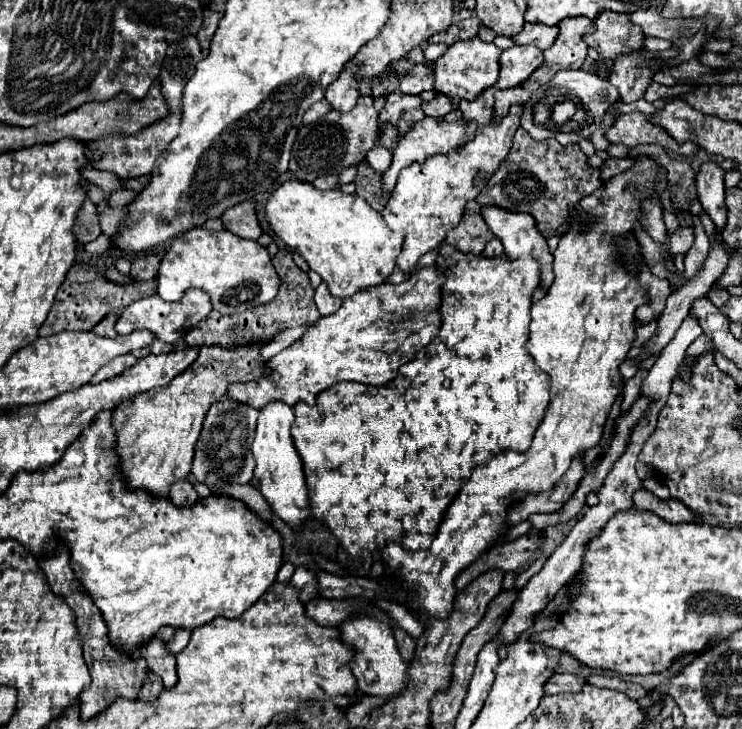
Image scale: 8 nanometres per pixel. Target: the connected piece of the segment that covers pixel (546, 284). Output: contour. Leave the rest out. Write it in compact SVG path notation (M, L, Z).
M484 206L484 220L494 232L494 236L504 244L506 256L532 254L540 262L540 290L548 292L554 282L552 254L546 244L546 238L536 228L536 220L528 214L512 214L494 206Z

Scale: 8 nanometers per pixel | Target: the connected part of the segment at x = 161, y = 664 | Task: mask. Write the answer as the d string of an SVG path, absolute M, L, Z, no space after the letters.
M154 638L140 648L140 656L148 662L148 672L158 674L164 680L164 688L174 688L176 676L176 658L164 650L164 642Z

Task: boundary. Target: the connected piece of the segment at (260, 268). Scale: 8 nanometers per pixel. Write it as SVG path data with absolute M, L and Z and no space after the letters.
M194 228L174 238L158 270L158 296L176 302L188 288L202 288L212 298L212 308L222 316L262 306L278 294L280 278L270 262L268 250L254 240L238 238L228 230L212 232Z

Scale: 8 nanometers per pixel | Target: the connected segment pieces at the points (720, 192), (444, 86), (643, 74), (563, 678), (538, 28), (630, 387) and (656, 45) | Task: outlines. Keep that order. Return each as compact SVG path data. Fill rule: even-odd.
M702 164L696 176L698 200L702 202L704 212L712 218L718 230L726 226L726 204L724 204L724 170L714 164Z
M470 38L466 42L452 44L448 48L448 52L434 62L434 70L436 70L434 88L436 88L436 92L442 92L442 94L446 94L450 98L474 100L480 92L484 92L486 88L496 84L500 52L502 52L500 48L496 48L494 44L482 42L480 38Z
M632 52L630 56L622 56L614 60L614 68L610 74L610 82L618 88L622 102L634 102L640 100L652 82L654 70L640 66L642 58L638 52Z
M554 674L552 680L546 682L546 694L560 694L560 692L580 692L588 684L586 678L574 674Z
M526 22L524 30L518 36L514 36L512 40L516 44L532 44L532 46L536 46L540 50L546 50L546 48L550 48L554 44L554 40L558 38L558 32L560 32L558 28L550 28L546 24Z
M639 369L637 374L626 382L626 386L624 386L624 400L622 400L622 412L626 412L632 406L632 402L638 398L640 386L642 386L647 374L648 371Z
M645 38L644 40L644 46L653 52L660 52L667 49L670 49L672 47L672 42L668 40L663 40L659 38Z

